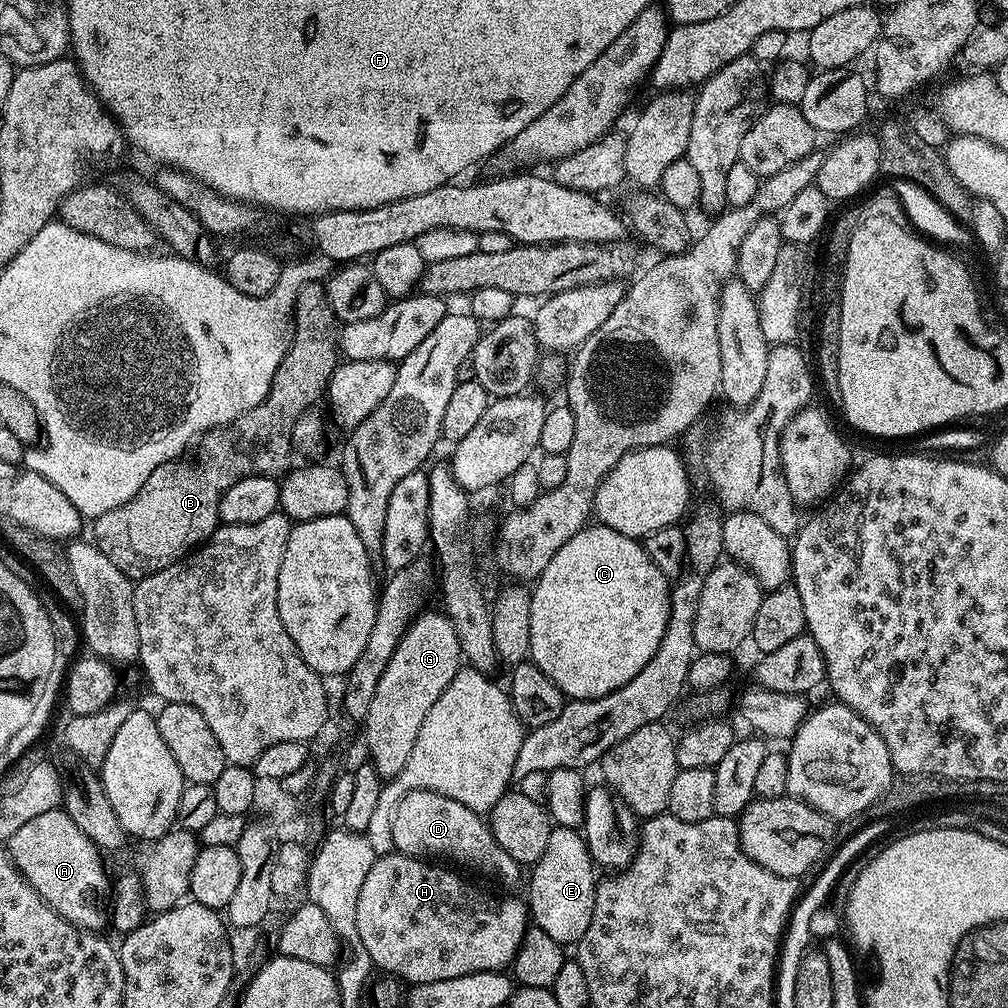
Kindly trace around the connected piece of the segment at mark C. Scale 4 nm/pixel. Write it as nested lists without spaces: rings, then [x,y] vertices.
[[[599,522],[584,527],[578,534],[574,534],[574,538],[570,538],[570,542],[566,542],[566,546],[562,546],[562,550],[558,550],[558,554],[554,554],[554,558],[550,558],[550,566],[546,566],[546,570],[542,570],[542,574],[534,581],[528,601],[531,663],[537,664],[542,670],[542,674],[546,674],[546,678],[550,678],[550,682],[554,682],[554,686],[562,689],[565,697],[574,700],[602,698],[606,694],[626,686],[626,682],[630,682],[630,678],[634,678],[634,674],[638,674],[638,670],[642,670],[642,666],[646,666],[646,662],[650,662],[650,658],[654,658],[654,654],[662,642],[662,634],[666,632],[666,622],[670,614],[669,591],[668,577],[662,574],[662,570],[658,570],[658,566],[654,566],[654,562],[650,562],[650,554],[646,554],[643,543],[637,537],[618,534],[618,530],[610,530]]]

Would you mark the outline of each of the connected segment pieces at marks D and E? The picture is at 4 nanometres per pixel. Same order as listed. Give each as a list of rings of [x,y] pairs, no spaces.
[[[414,790],[403,793],[397,799],[396,809],[392,815],[392,847],[397,852],[407,856],[418,856],[421,858],[440,858],[445,856],[448,860],[457,860],[476,872],[485,872],[488,876],[497,876],[504,884],[512,884],[519,878],[522,872],[521,865],[517,864],[502,846],[494,838],[492,829],[488,827],[485,817],[481,813],[470,810],[470,806],[462,806],[454,798],[446,798],[442,794],[434,794],[430,790]]]
[[[553,827],[550,839],[546,841],[546,851],[530,868],[532,877],[528,880],[526,903],[531,923],[546,930],[554,942],[575,945],[582,934],[586,934],[586,926],[590,926],[590,918],[594,914],[598,883],[595,871],[597,869],[583,835],[575,828]]]

